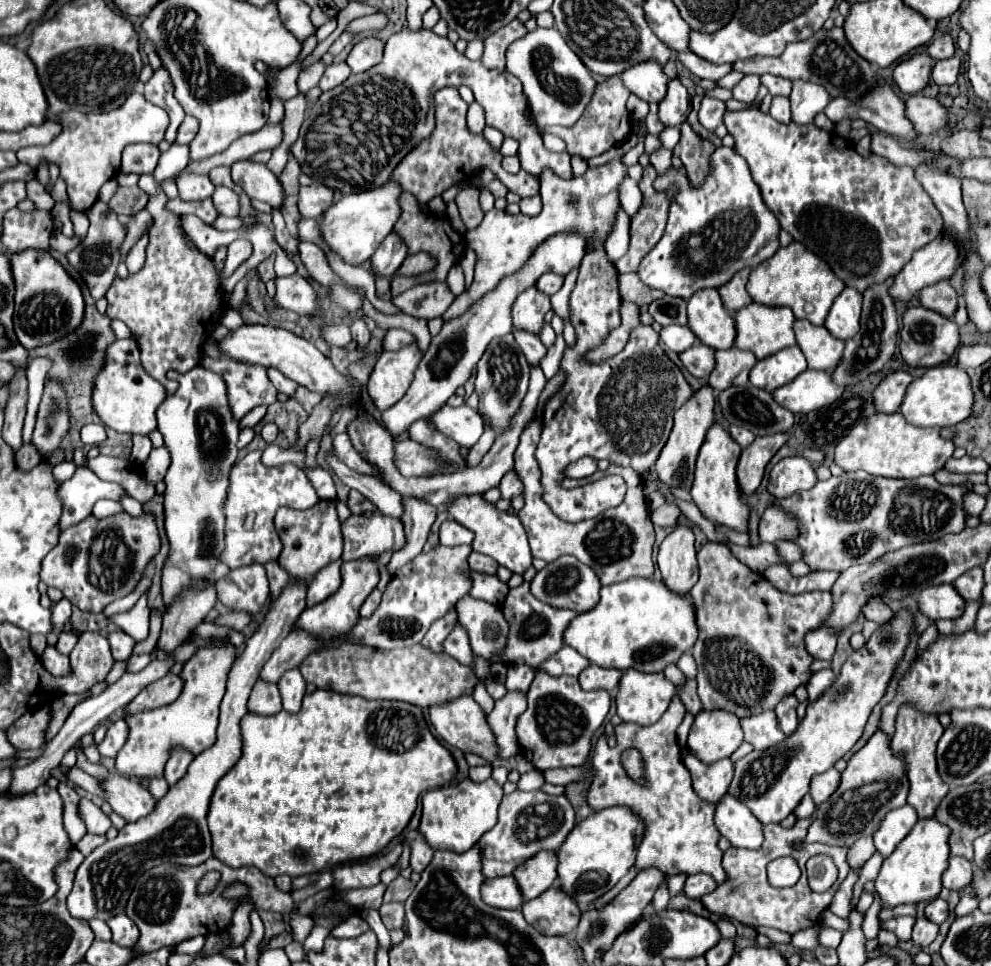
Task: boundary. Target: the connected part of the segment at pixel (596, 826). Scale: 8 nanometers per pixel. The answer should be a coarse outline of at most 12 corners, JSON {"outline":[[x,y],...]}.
{"outline":[[629,807],[579,821],[559,885],[593,903],[635,865],[645,823]]}

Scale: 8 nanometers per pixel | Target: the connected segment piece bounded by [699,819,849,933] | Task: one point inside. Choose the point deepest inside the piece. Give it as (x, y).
(746, 896)

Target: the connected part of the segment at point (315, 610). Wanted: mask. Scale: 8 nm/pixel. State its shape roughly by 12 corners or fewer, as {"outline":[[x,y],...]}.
{"outline":[[377,557],[341,565],[339,591],[307,607],[297,627],[349,631],[379,583]]}

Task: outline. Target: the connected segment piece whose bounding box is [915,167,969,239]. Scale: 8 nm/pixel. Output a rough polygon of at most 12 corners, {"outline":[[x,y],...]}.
{"outline":[[921,167],[915,175],[945,227],[969,239],[961,181]]}

